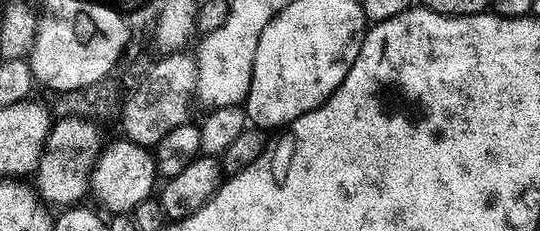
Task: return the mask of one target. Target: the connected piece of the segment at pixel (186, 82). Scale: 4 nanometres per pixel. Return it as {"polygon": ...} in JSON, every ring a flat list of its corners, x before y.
{"polygon":[[175,53,173,55,165,55,162,58,159,58,159,63,154,63,150,67,150,72,147,73,146,76,143,77,142,80,138,83,138,88,135,89,134,92,127,94,125,96,123,105,122,105,122,118,120,120,120,128,122,127,121,134,125,136,125,138,130,139,136,145,140,145,141,147,155,148,158,143,164,138,168,137,168,133,172,133,172,129,176,129,180,125,184,125,191,118,190,116,190,99,192,103,192,98,194,95,194,89,196,87,196,73,198,72,198,65,193,54,186,55,187,53]]}

